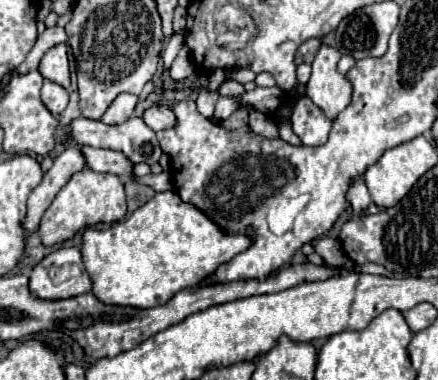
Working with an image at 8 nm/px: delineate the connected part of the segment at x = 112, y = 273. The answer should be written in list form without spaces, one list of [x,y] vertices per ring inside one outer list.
[[[159,192],[147,204],[137,208],[129,218],[111,224],[105,230],[89,228],[83,234],[83,264],[93,280],[93,294],[105,304],[133,306],[133,308],[155,308],[167,304],[179,290],[197,286],[209,278],[221,264],[229,262],[239,252],[247,250],[253,240],[245,234],[229,234],[207,218],[199,208],[183,202],[177,192]]]

